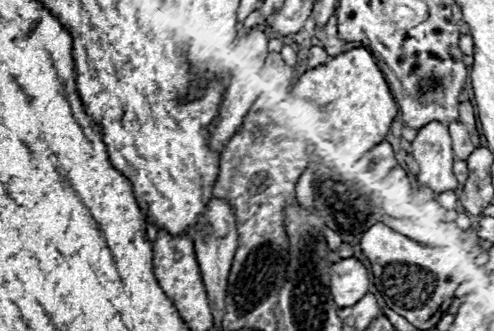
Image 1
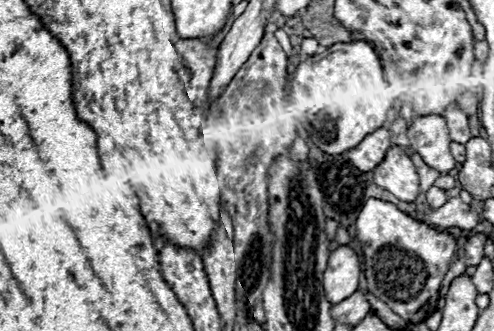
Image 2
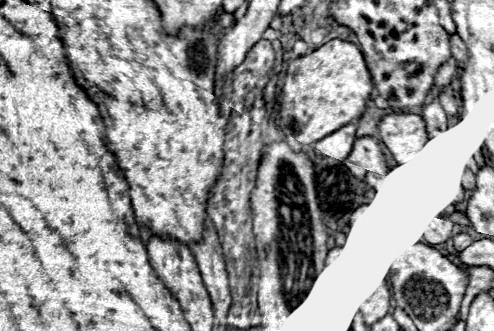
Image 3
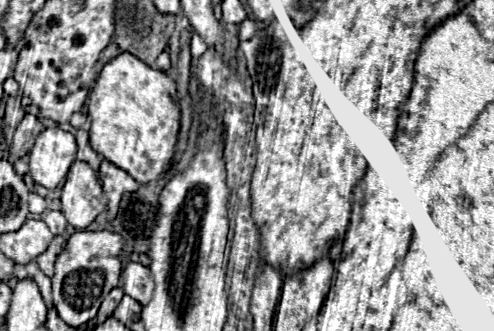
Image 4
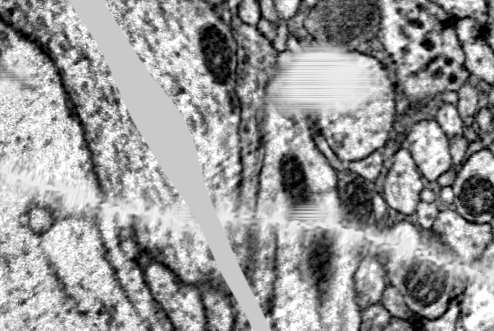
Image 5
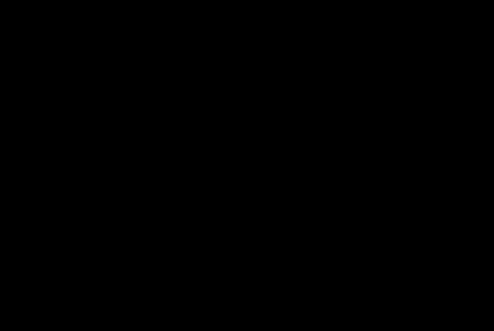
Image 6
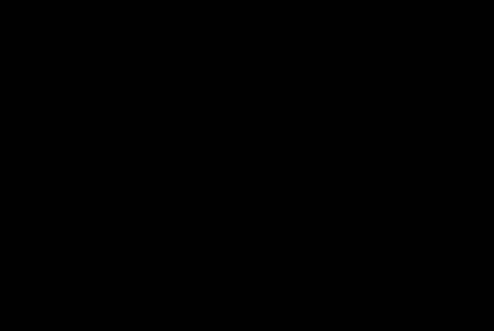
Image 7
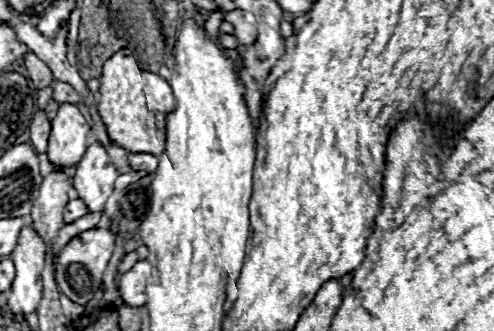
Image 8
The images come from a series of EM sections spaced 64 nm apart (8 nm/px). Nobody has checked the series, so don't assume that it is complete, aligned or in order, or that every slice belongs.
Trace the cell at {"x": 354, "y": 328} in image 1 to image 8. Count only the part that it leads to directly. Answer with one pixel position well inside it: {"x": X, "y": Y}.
{"x": 129, "y": 316}

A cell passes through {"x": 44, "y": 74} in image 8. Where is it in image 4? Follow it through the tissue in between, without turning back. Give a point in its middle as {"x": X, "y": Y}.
{"x": 13, "y": 109}

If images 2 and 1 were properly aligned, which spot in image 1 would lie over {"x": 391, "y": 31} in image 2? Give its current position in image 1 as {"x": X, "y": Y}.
{"x": 385, "y": 33}

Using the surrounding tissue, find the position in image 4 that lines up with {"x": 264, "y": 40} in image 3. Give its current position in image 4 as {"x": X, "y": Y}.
{"x": 201, "y": 50}

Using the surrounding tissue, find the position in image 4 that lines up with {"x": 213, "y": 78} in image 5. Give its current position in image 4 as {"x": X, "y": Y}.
{"x": 275, "y": 91}

